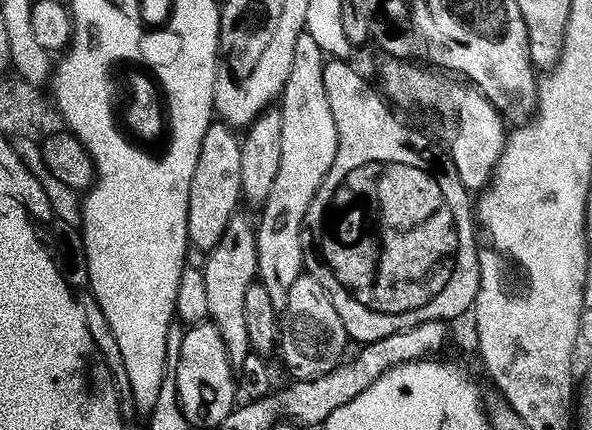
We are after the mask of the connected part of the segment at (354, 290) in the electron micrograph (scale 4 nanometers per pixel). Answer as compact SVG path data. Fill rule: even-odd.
M326 59L325 69L323 70L323 87L327 89L327 103L331 105L331 114L335 118L337 149L335 150L335 162L331 162L331 170L323 178L301 227L304 271L316 278L319 286L323 286L323 290L331 298L331 306L335 306L339 318L343 318L345 333L348 334L350 341L356 342L358 345L382 340L387 338L387 334L407 330L419 322L431 322L432 320L453 322L456 316L461 316L464 312L466 315L472 309L479 290L479 258L477 257L475 216L471 211L471 196L465 187L465 183L459 178L457 168L453 165L452 160L446 158L442 153L441 157L429 145L429 140L423 133L408 128L389 109L390 101L378 89L377 93L369 83L367 77L359 74L359 70L349 60Z

